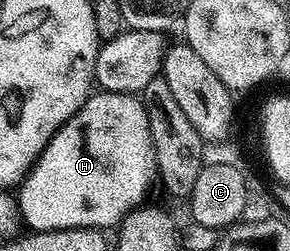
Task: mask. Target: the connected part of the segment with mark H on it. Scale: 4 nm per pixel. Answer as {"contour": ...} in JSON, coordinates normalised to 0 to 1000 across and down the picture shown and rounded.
{"contour":[[[324,363],[134,618],[55,773],[76,884],[103,916],[145,928],[179,912],[345,912],[400,900],[476,821],[497,821],[514,749],[545,717],[534,586],[521,570],[521,506],[507,490],[500,406],[452,371]]]}

